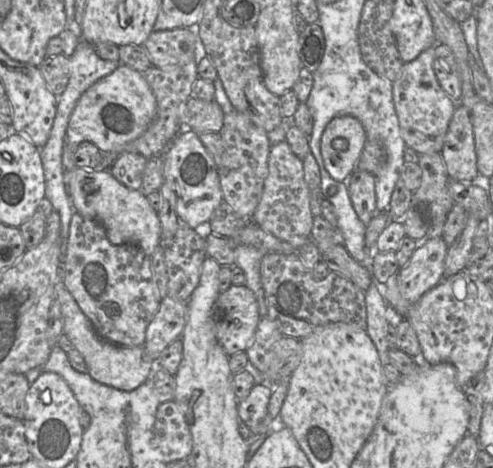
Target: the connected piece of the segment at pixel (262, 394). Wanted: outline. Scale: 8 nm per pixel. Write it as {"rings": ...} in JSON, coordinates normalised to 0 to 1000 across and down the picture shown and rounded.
{"rings":[[[517,821],[505,844],[483,859],[485,893],[515,927],[544,927],[550,917],[564,921],[578,912],[568,887],[556,895],[544,887],[544,861],[556,827]]]}

